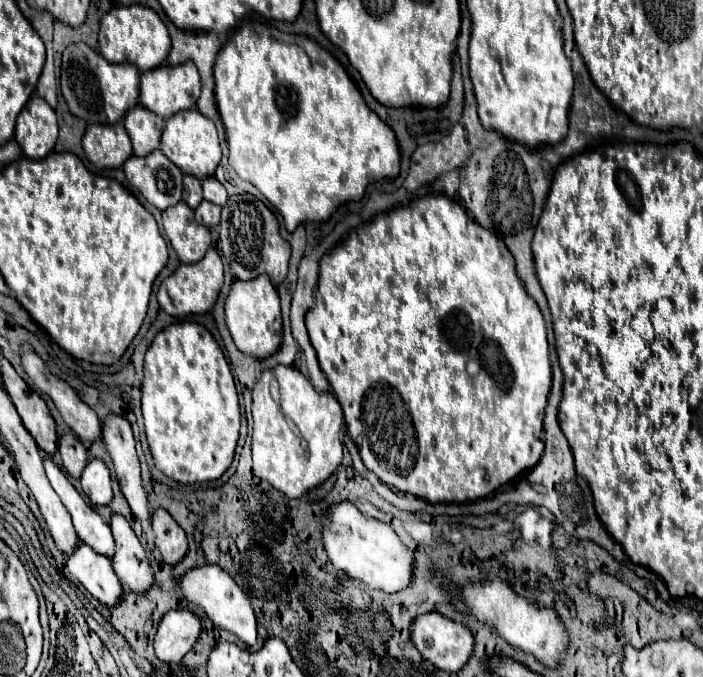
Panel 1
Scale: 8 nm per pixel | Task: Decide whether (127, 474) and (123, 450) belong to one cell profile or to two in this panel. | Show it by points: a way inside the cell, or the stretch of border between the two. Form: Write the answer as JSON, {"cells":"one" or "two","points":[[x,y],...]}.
{"cells":"one","points":[[123,462]]}

